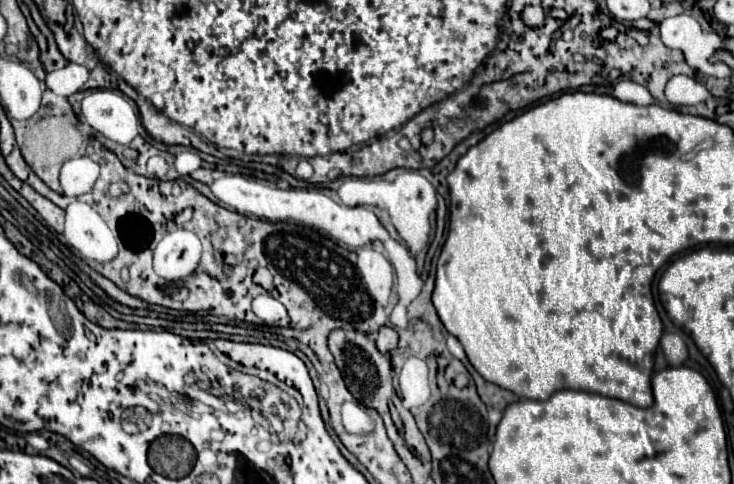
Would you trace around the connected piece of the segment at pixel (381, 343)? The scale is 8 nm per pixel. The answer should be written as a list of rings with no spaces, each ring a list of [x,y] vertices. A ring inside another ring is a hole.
[[[380,327],[380,331],[378,331],[378,339],[376,339],[376,345],[378,345],[378,349],[382,351],[382,353],[388,353],[388,351],[392,351],[396,345],[398,345],[398,335],[396,335],[396,331],[392,329],[392,327]]]

